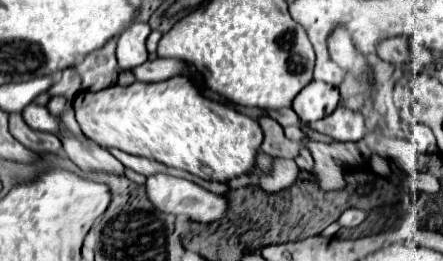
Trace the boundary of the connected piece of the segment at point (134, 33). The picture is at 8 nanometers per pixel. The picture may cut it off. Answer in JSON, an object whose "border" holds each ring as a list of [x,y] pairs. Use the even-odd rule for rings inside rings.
{"border":[[[132,23],[132,27],[128,27],[126,33],[120,35],[116,57],[118,57],[118,67],[122,71],[134,69],[148,59],[148,53],[146,53],[148,35],[150,35],[148,23]]]}

